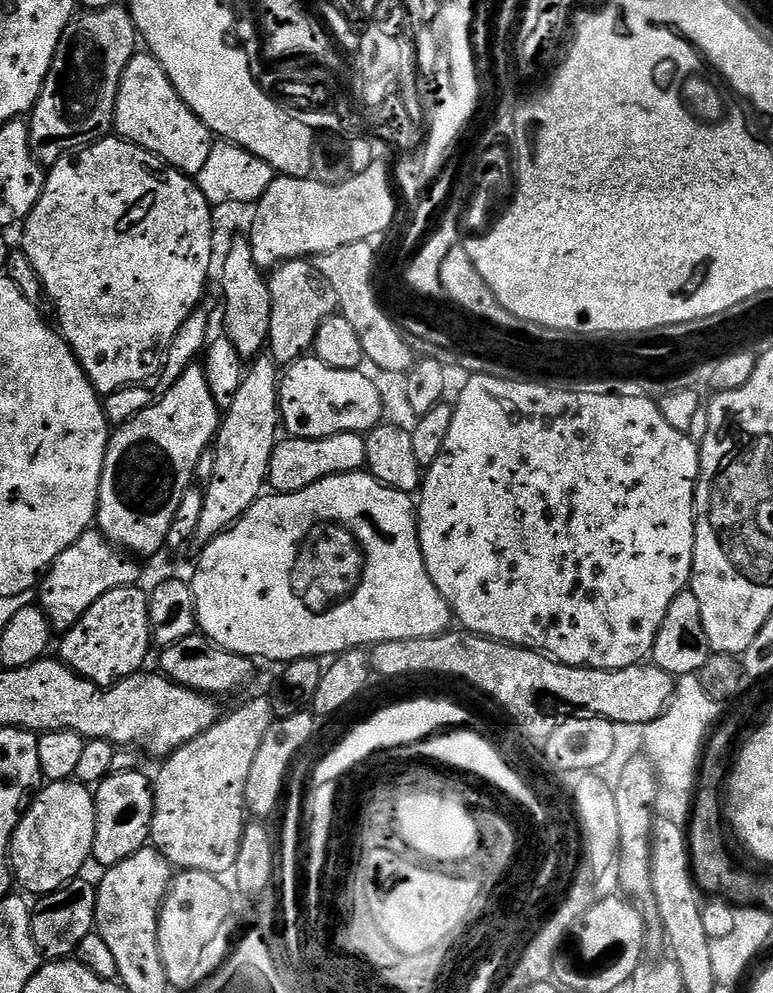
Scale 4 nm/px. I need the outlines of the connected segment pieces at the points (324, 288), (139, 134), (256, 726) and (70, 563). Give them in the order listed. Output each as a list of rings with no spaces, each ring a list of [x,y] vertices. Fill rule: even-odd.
[[[311,259],[286,260],[268,276],[268,289],[272,299],[270,334],[267,351],[277,365],[287,366],[300,356],[312,352],[312,343],[318,326],[337,311],[336,295],[326,278]]]
[[[137,51],[122,74],[116,99],[114,132],[121,140],[129,140],[142,150],[154,154],[167,167],[176,168],[184,176],[195,177],[210,159],[214,134],[186,106],[174,90],[166,70],[147,51]]]
[[[271,699],[248,700],[229,716],[228,713],[221,715],[216,724],[210,726],[210,730],[184,744],[161,763],[164,765],[161,766],[160,773],[154,776],[154,814],[150,844],[177,869],[205,872],[219,877],[223,877],[224,872],[231,873],[235,869],[246,823],[246,778],[250,778],[250,766],[254,766],[258,746],[262,746],[262,738],[266,738],[266,730],[270,730],[273,719]]]
[[[98,530],[83,532],[58,558],[51,568],[44,573],[38,585],[38,607],[48,616],[49,622],[57,633],[63,634],[75,626],[106,594],[115,588],[126,588],[137,583],[140,568],[137,557],[129,554],[125,549],[111,544]]]

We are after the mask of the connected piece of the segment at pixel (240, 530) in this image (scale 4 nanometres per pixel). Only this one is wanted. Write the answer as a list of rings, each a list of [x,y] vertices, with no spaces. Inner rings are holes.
[[[364,470],[347,472],[341,476],[327,476],[317,484],[311,484],[310,487],[297,492],[261,495],[256,504],[250,506],[250,510],[232,527],[215,536],[199,550],[200,561],[196,564],[196,573],[190,576],[196,607],[196,623],[199,631],[212,643],[235,655],[255,658],[257,661],[280,660],[279,662],[325,658],[324,656],[335,658],[342,652],[351,652],[361,646],[441,636],[443,632],[449,631],[451,624],[448,623],[453,623],[454,620],[452,609],[448,607],[448,603],[428,576],[426,562],[420,549],[418,508],[413,497],[409,493],[399,492],[396,488],[387,488],[381,480],[375,480]]]

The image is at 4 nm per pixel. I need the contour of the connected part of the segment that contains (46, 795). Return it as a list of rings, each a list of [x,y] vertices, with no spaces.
[[[53,780],[45,783],[35,793],[27,812],[21,816],[18,826],[12,835],[10,863],[15,883],[25,888],[25,893],[33,892],[33,897],[49,896],[64,885],[72,883],[81,875],[84,863],[89,863],[94,846],[96,829],[96,798],[89,785],[70,780]]]

